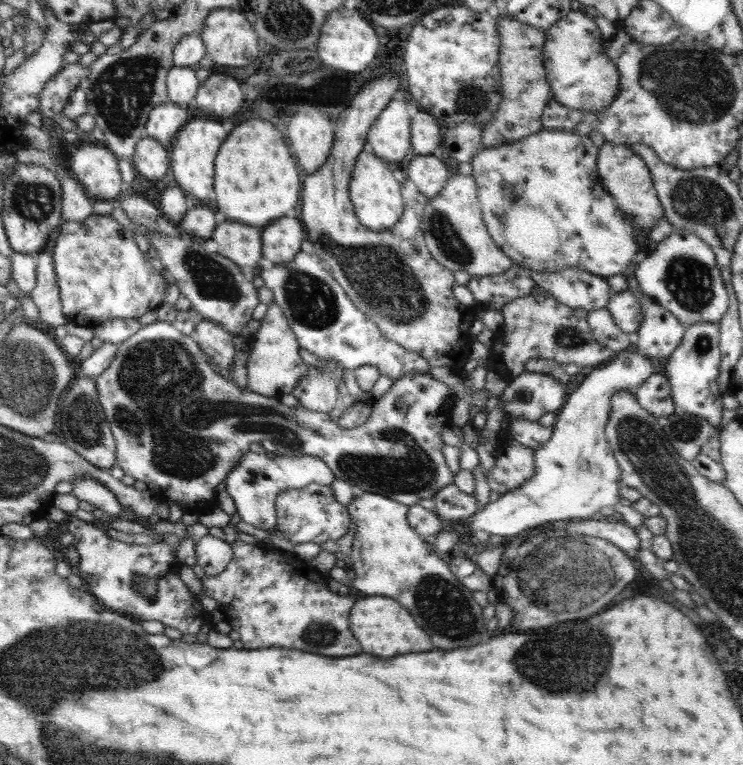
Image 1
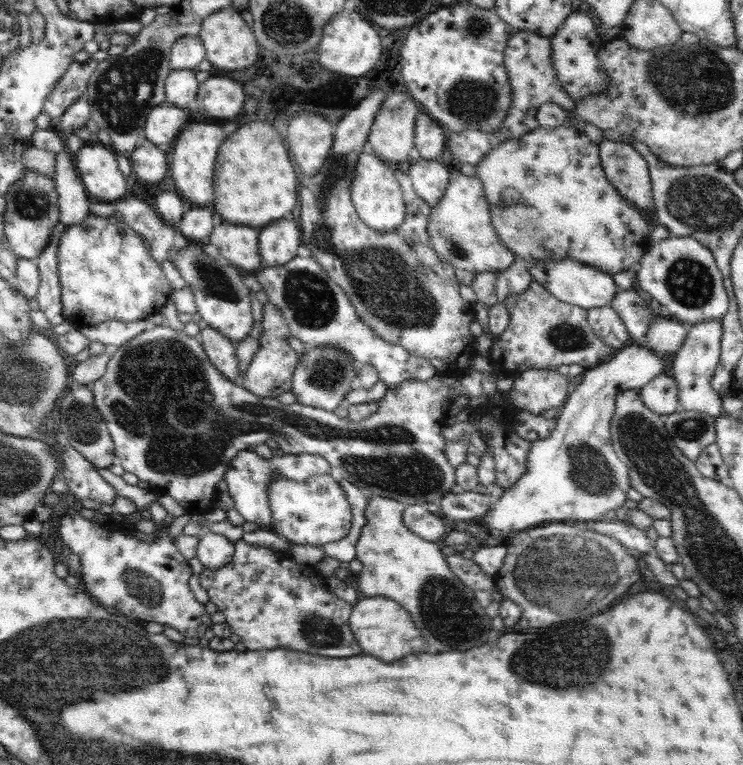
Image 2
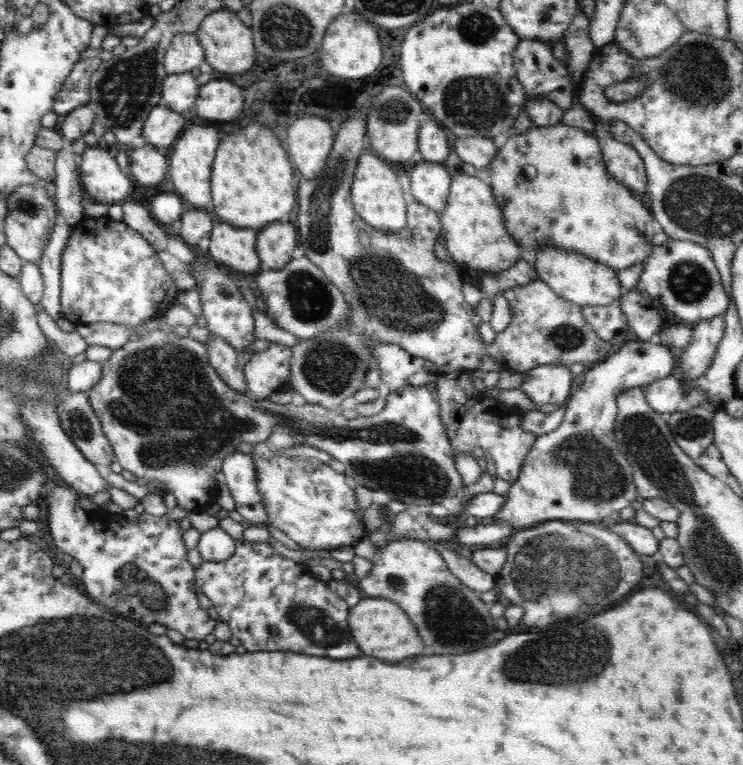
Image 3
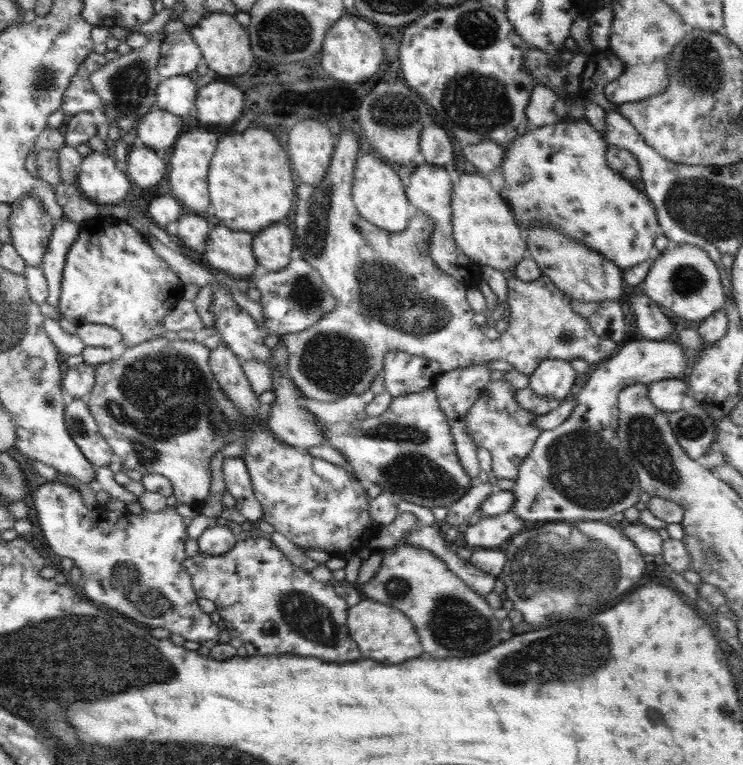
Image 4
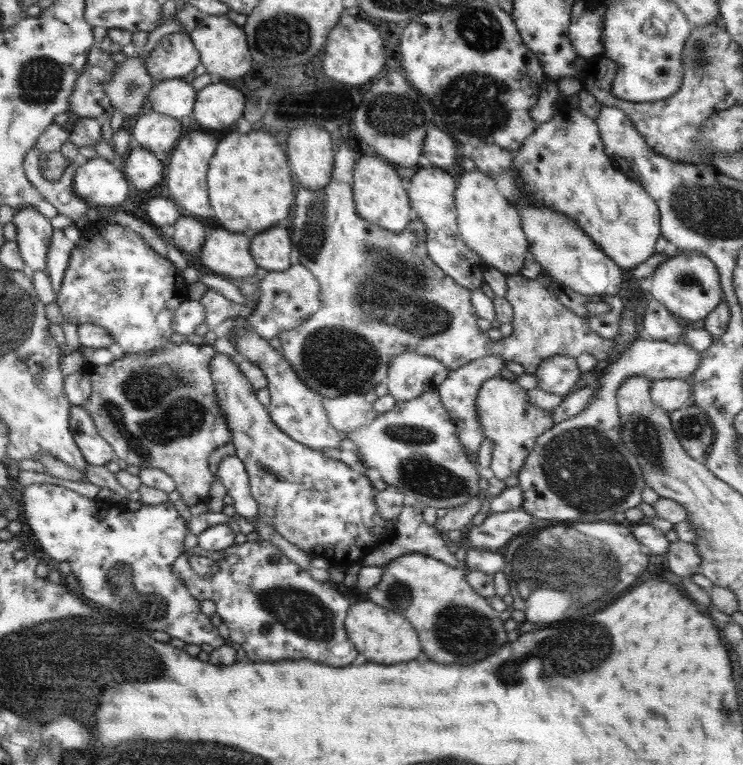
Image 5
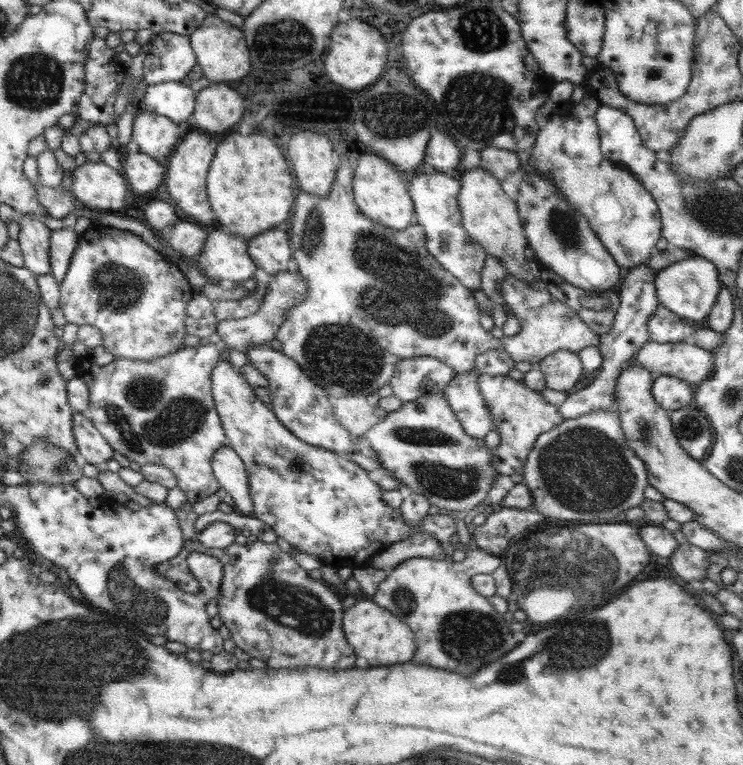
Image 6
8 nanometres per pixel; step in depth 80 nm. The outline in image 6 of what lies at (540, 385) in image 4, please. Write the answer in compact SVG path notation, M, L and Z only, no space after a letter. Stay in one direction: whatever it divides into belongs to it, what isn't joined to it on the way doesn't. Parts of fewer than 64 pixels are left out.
M562 349L540 360L536 367L543 372L544 386L560 392L576 386L585 374L578 354Z

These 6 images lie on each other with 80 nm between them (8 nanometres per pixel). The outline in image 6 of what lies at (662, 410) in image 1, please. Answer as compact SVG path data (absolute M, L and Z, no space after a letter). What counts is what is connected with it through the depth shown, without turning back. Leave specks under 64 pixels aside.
M660 375L653 380L651 391L654 400L665 408L670 416L670 412L692 403L694 393L690 386L690 383L676 377Z

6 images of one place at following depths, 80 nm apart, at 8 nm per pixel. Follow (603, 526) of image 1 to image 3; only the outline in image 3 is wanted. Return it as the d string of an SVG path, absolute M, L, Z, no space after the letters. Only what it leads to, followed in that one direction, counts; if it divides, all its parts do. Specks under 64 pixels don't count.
M614 522L614 526L607 528L621 536L638 555L652 555L659 550L659 540L652 535L652 531L636 522Z

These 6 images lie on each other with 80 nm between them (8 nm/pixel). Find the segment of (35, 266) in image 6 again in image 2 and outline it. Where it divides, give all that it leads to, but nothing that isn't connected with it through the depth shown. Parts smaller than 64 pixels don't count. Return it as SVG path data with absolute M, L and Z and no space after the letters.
M26 171L24 178L8 188L5 194L3 229L7 247L20 258L36 260L50 242L53 228L59 223L59 196L52 179Z

